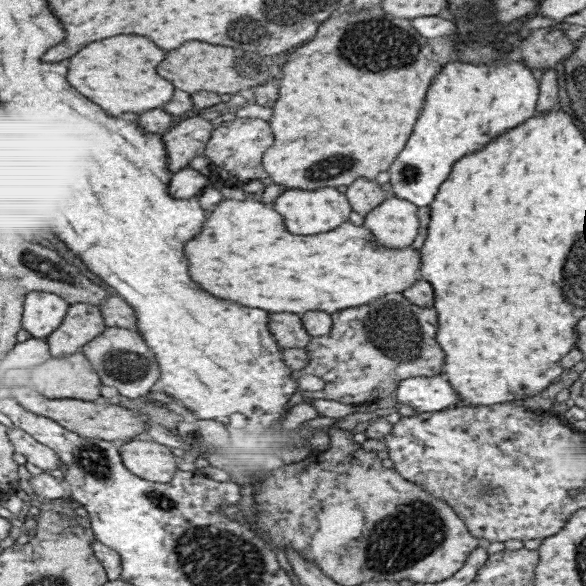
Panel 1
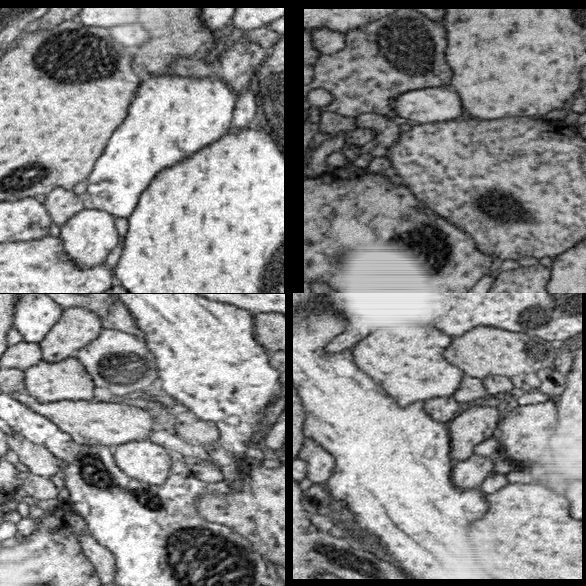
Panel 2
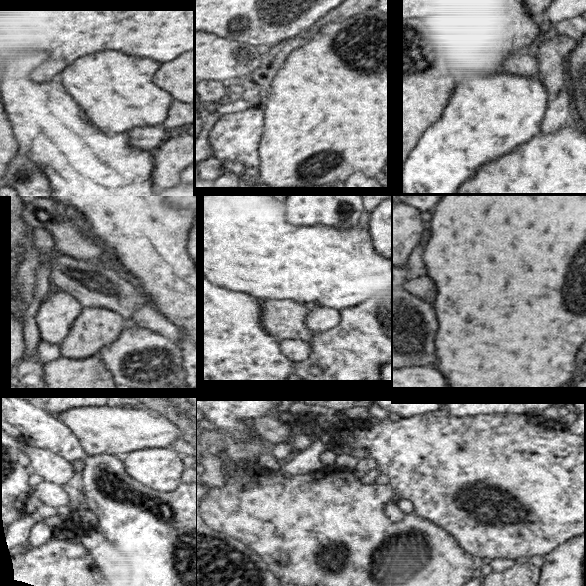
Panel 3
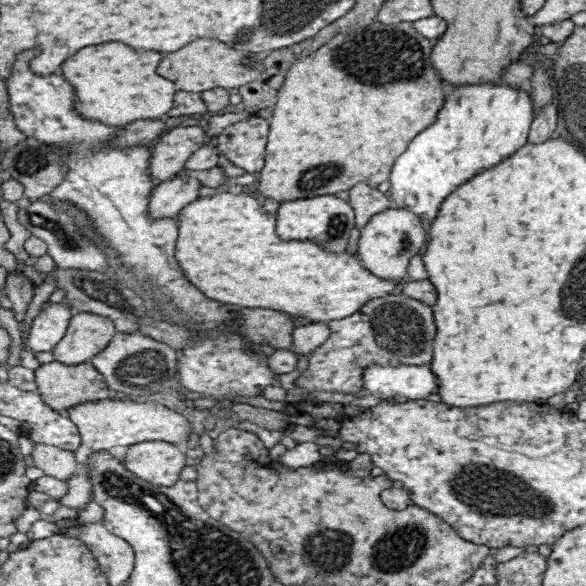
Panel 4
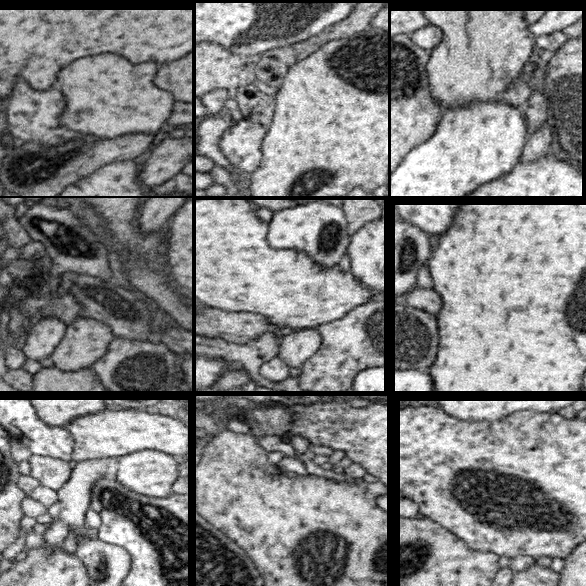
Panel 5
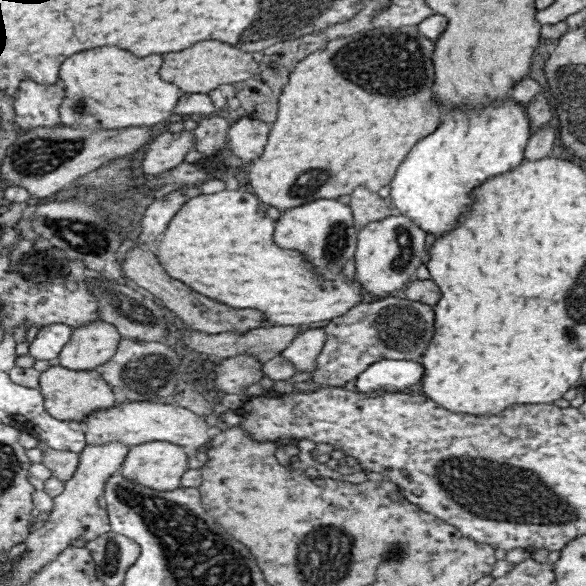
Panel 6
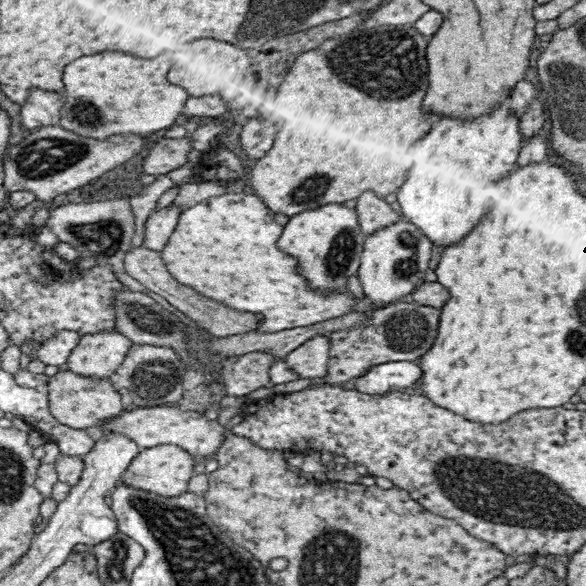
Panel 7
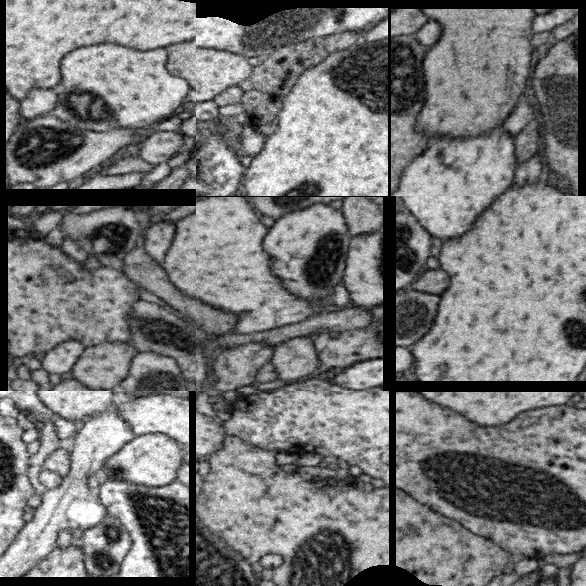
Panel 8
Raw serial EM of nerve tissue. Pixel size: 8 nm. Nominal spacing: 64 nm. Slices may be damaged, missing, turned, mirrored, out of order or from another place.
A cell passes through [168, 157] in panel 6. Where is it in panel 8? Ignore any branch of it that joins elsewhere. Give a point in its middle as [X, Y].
[163, 146]

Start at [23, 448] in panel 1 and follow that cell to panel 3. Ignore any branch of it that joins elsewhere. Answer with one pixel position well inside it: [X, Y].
[49, 466]

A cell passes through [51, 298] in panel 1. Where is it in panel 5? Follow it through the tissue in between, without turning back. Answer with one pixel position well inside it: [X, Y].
[43, 340]

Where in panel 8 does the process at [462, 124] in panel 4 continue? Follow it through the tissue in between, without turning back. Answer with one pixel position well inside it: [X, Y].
[445, 192]

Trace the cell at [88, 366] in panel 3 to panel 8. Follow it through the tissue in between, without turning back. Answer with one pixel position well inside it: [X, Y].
[74, 394]

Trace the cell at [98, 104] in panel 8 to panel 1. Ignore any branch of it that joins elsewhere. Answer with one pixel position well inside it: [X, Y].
[119, 73]

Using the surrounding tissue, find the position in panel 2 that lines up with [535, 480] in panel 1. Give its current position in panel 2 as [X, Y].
[546, 195]

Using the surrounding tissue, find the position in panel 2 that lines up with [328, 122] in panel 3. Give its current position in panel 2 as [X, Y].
[29, 137]

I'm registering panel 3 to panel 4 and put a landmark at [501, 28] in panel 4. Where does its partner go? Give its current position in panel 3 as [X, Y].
[513, 25]

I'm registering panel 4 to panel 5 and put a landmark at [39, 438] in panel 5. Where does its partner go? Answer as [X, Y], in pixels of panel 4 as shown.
[47, 429]

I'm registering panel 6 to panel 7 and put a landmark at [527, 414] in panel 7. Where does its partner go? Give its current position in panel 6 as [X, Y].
[521, 411]

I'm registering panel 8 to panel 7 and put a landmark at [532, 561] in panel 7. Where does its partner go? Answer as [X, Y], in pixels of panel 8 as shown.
[531, 559]

